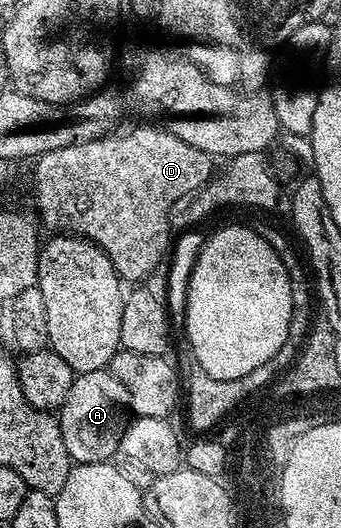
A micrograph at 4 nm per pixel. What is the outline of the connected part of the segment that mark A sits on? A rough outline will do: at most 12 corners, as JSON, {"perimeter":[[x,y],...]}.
{"perimeter":[[108,369],[78,374],[61,405],[74,463],[107,462],[129,393]]}

